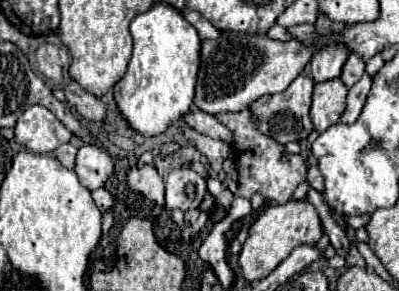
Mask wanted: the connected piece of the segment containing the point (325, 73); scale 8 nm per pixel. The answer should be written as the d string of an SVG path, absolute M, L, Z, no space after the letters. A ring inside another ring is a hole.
M327 44L311 60L311 74L315 82L339 78L343 64L347 62L349 50L345 44Z

